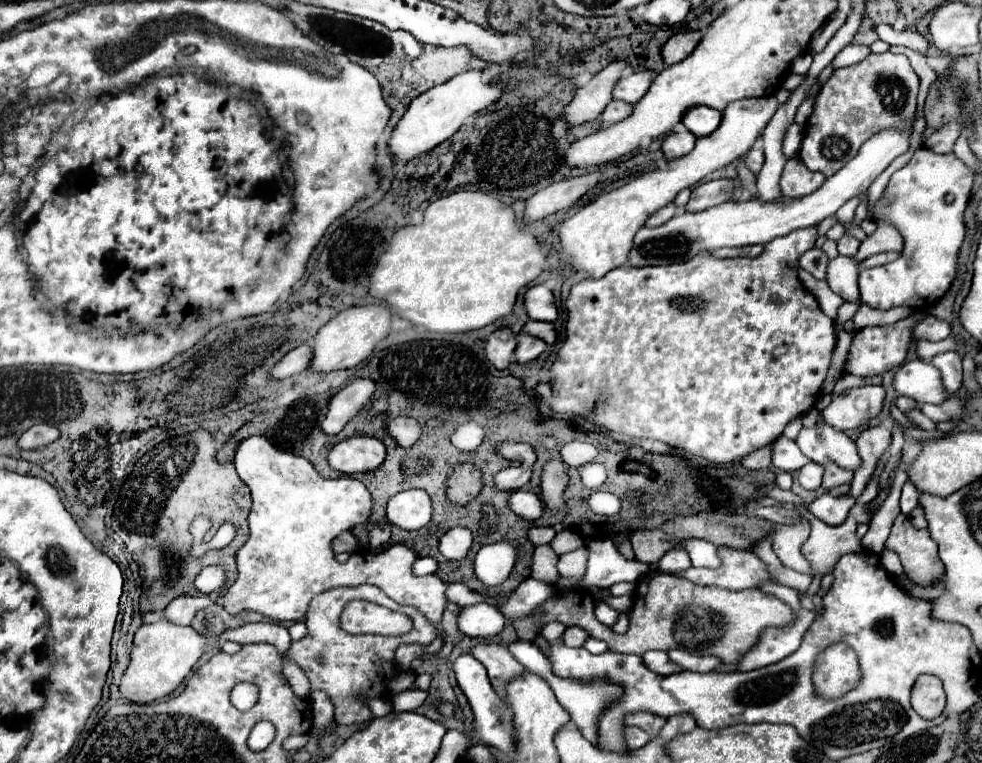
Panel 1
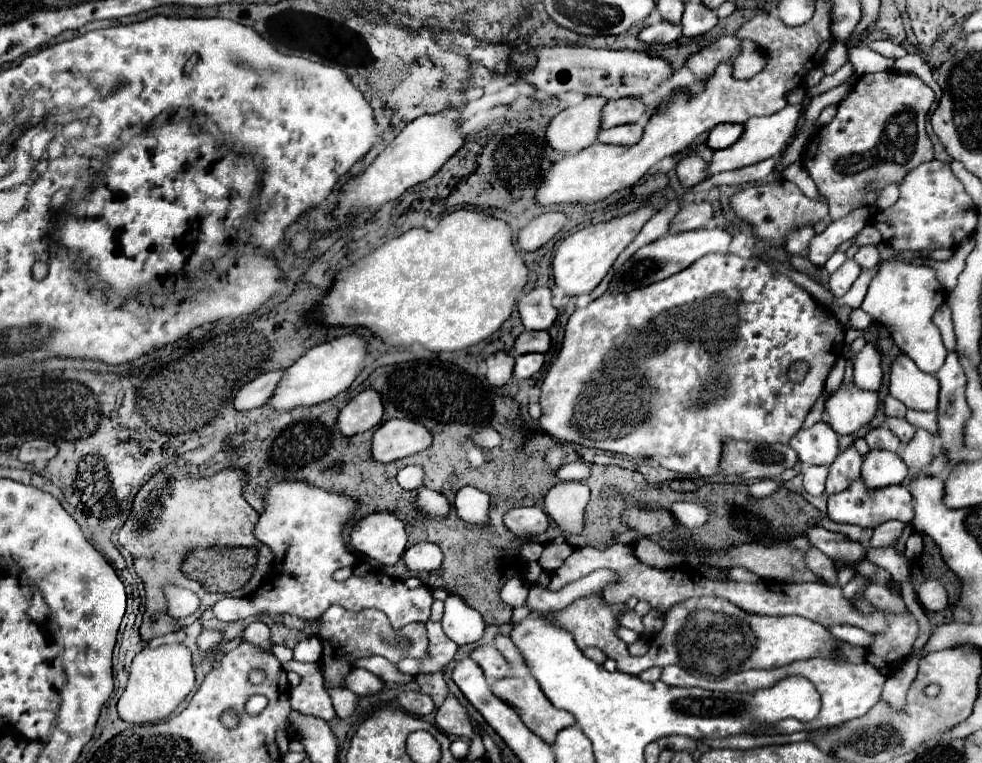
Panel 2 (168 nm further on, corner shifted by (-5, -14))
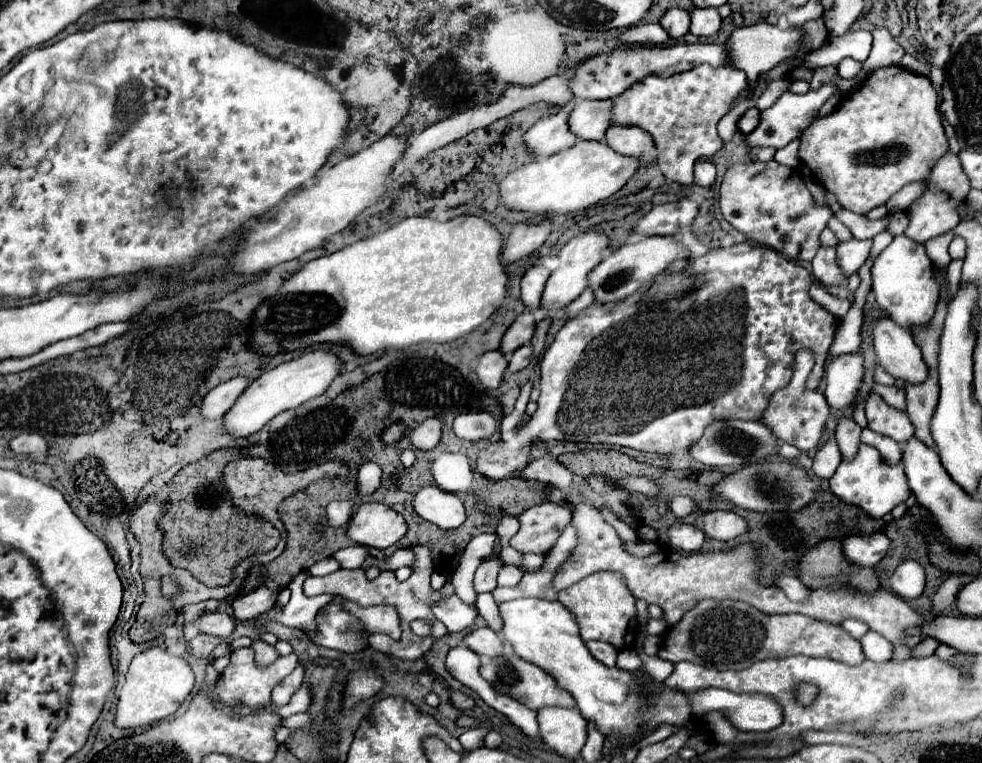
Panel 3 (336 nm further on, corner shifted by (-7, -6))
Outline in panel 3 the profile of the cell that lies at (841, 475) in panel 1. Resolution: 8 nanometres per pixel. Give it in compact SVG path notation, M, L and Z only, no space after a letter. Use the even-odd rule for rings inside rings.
M844 419L838 423L836 443L840 447L842 459L848 461L848 459L856 457L856 451L860 447L860 433L862 433L862 429L852 419Z

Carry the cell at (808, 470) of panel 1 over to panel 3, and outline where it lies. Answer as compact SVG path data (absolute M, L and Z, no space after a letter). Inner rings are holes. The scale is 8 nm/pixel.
M828 441L826 445L822 445L814 457L814 465L812 465L812 471L816 477L820 479L830 479L836 471L836 467L840 465L842 457L840 457L840 451L838 451L838 445L836 441Z

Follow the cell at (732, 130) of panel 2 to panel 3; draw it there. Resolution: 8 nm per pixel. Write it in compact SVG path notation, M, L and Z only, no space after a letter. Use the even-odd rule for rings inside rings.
M748 109L738 121L736 121L736 127L740 133L748 135L750 131L754 131L754 127L758 125L758 119L760 119L760 111L758 109Z

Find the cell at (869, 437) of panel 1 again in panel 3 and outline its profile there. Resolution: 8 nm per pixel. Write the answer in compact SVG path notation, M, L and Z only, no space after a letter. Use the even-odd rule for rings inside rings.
M872 393L866 401L868 427L880 435L892 437L898 443L906 443L914 435L914 427L904 411L898 411L882 401L880 395Z

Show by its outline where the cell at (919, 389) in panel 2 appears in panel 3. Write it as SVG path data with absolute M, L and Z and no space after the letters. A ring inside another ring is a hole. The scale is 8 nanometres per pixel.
M890 319L874 325L874 349L878 365L902 383L920 385L928 379L928 365L922 359L920 347L906 329L900 329Z

